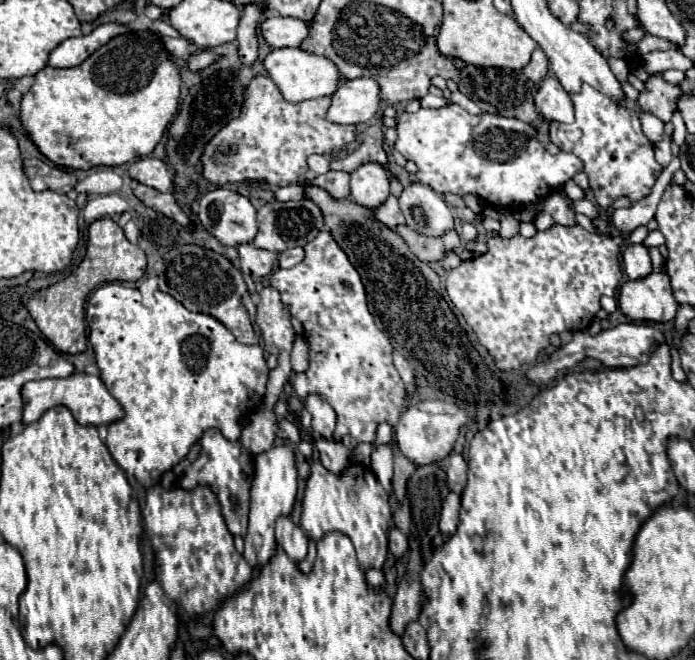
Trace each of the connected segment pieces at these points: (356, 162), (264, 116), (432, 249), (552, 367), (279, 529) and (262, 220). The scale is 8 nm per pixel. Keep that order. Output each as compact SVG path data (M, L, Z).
M369 126L361 136L363 136L361 144L351 154L347 154L341 160L333 160L329 164L331 170L353 172L355 168L359 168L367 162L377 162L383 168L387 168L389 158L387 158L385 146L383 146L383 130L379 126Z
M257 76L251 80L251 96L245 102L245 110L221 128L203 152L203 178L213 184L241 182L245 178L261 178L271 188L287 186L307 178L307 158L315 154L329 154L341 150L355 140L353 126L331 124L325 120L331 104L329 96L303 102L287 102L269 76Z
M405 224L395 228L403 240L407 242L407 246L411 248L411 252L423 260L423 262L439 262L445 258L445 248L443 248L443 242L441 238L429 238L429 236L421 236L417 234L415 230L407 228Z
M627 322L627 324L619 324L615 328L609 328L609 330L601 330L595 336L591 336L589 332L575 332L573 334L573 340L569 344L565 344L557 352L553 352L547 364L533 366L527 372L527 376L535 384L545 384L551 378L555 378L559 372L573 368L575 364L579 364L587 356L603 362L609 368L631 368L631 366L637 366L637 364L647 362L649 356L651 356L651 352L655 352L655 348L659 344L663 344L663 342L665 342L665 336L661 334L661 330L657 330L651 324L635 324L635 322Z
M281 516L275 526L277 544L287 552L287 556L295 562L301 562L307 556L307 536L301 526L293 524L291 518Z
M273 200L265 204L261 210L257 210L257 226L259 226L259 232L253 244L257 248L265 248L265 250L279 254L289 248L309 244L317 236L317 232L323 230L325 224L323 224L321 210L309 200L301 200L301 202L275 202Z

